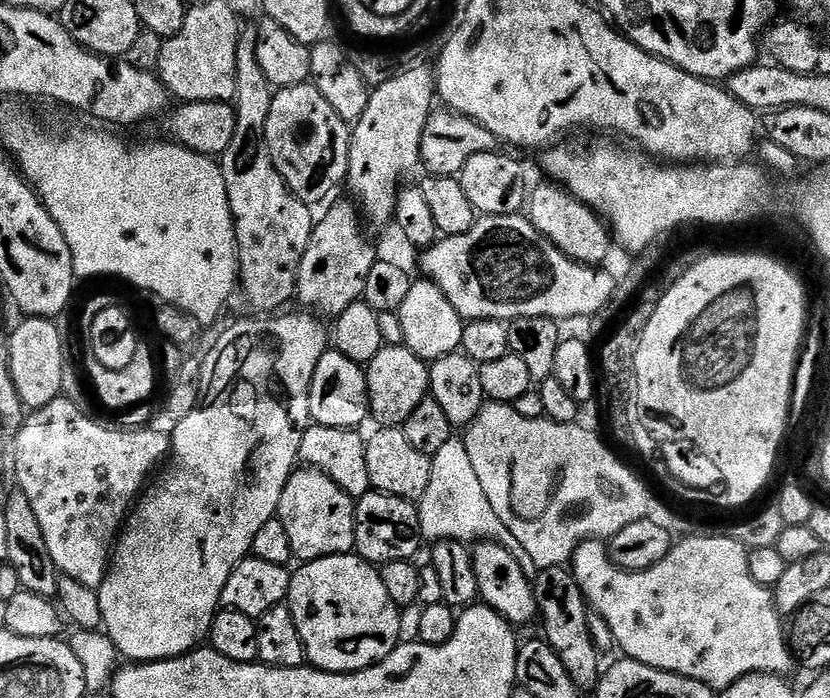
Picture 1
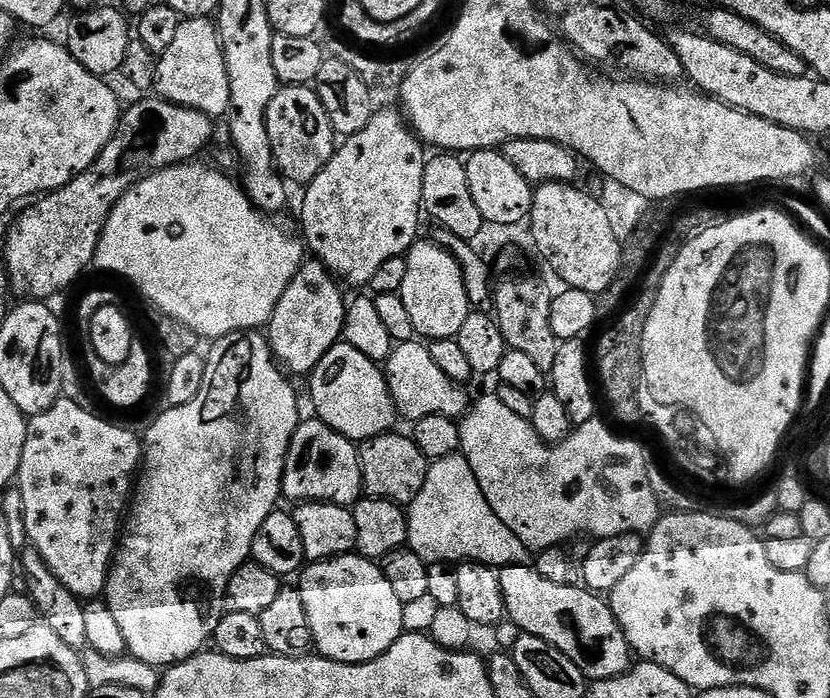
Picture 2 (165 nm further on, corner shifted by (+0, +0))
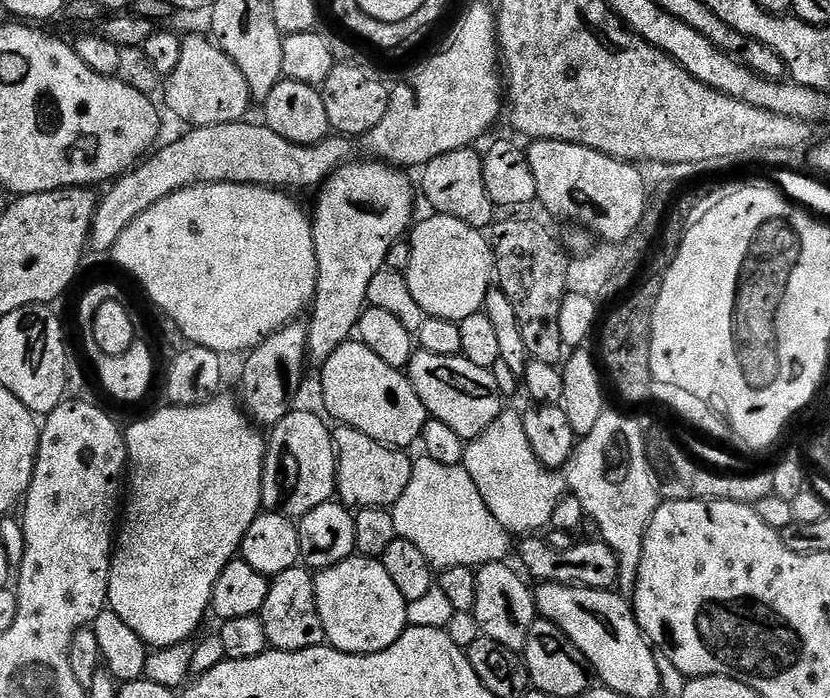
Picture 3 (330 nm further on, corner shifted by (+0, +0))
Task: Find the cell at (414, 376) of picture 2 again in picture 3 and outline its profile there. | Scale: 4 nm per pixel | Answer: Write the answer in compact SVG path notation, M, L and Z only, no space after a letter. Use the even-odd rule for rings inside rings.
M416 350L406 367L406 375L418 398L422 398L422 406L426 406L429 417L446 422L446 426L466 442L481 436L490 422L505 411L506 396L500 392L501 385L495 380L492 369L474 366L474 362L465 356L443 356Z

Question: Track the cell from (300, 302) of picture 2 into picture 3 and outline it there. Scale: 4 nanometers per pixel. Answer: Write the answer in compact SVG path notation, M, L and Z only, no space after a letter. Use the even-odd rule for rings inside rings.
M293 322L287 324L284 328L280 328L274 334L270 334L256 348L251 349L247 353L248 361L244 364L244 369L240 372L240 396L239 403L245 412L248 413L248 419L253 424L264 430L275 428L278 422L282 422L282 418L286 418L286 414L293 407L292 391L300 384L300 379L304 376L304 364L309 363L308 358L308 324L302 322Z

